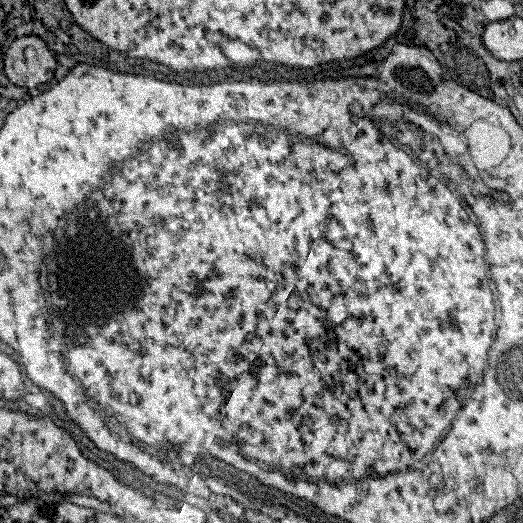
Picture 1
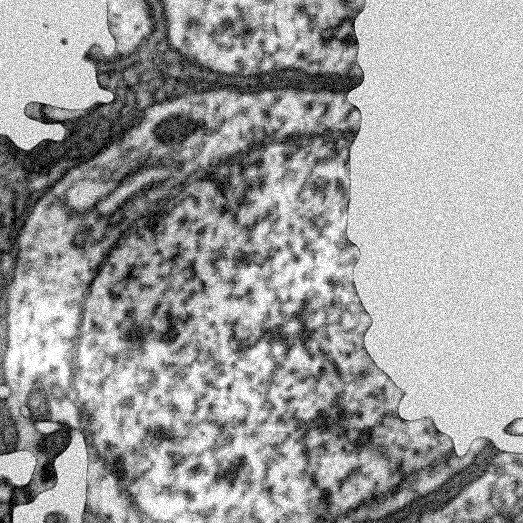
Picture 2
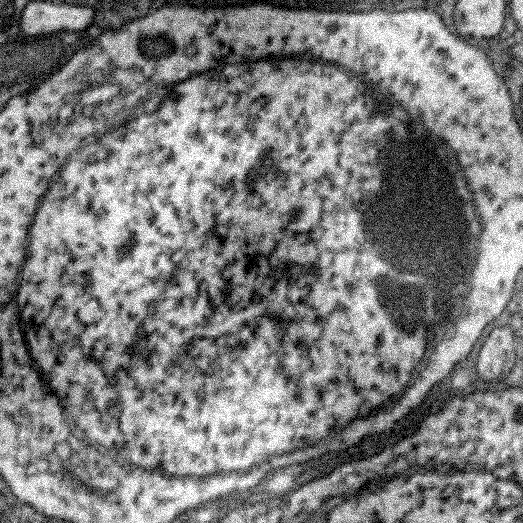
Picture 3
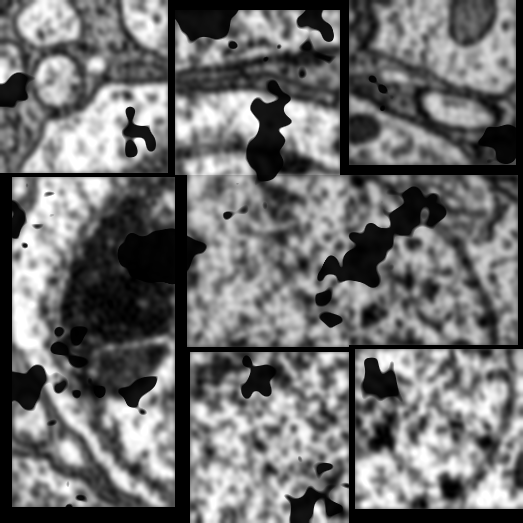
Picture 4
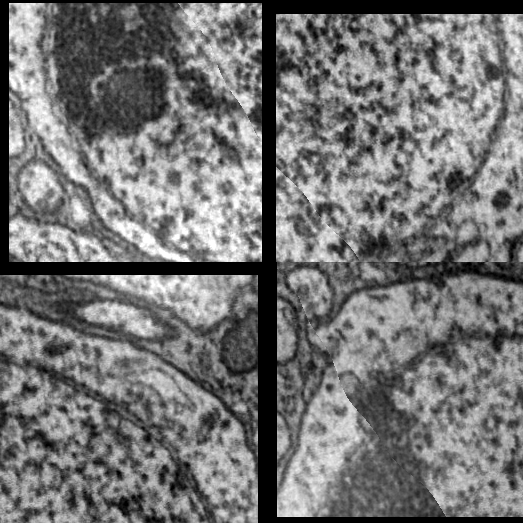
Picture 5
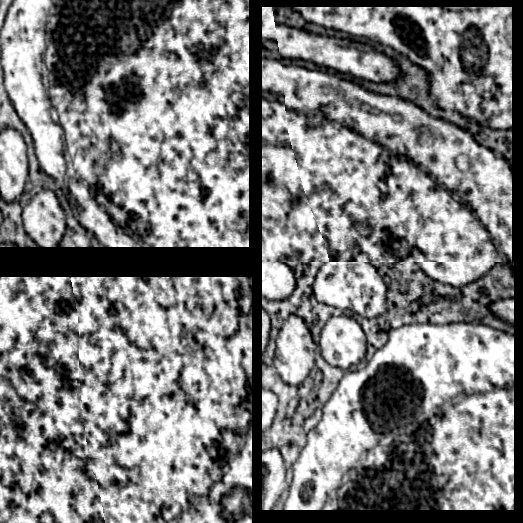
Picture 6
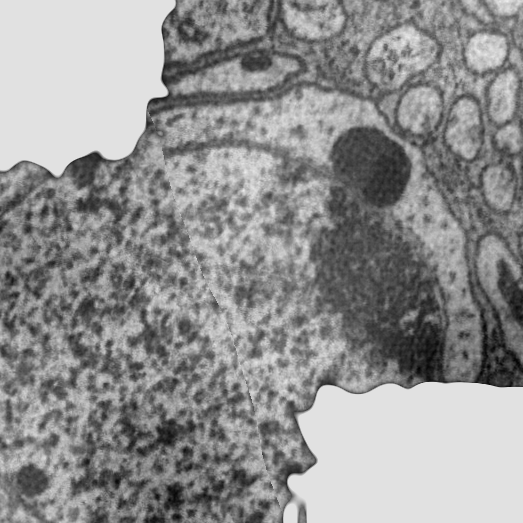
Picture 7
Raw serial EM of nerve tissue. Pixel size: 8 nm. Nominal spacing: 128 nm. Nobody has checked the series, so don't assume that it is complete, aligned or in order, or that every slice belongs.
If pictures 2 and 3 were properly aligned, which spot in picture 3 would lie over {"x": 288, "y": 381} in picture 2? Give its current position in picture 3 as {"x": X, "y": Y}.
{"x": 236, "y": 305}

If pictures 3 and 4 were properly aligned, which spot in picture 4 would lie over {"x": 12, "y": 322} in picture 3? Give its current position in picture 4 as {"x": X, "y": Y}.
{"x": 511, "y": 411}

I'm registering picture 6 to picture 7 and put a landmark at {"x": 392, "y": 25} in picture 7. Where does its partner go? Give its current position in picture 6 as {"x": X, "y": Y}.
{"x": 373, "y": 263}

